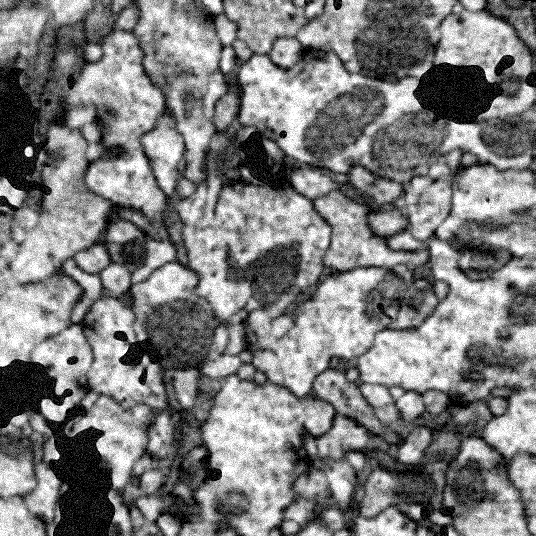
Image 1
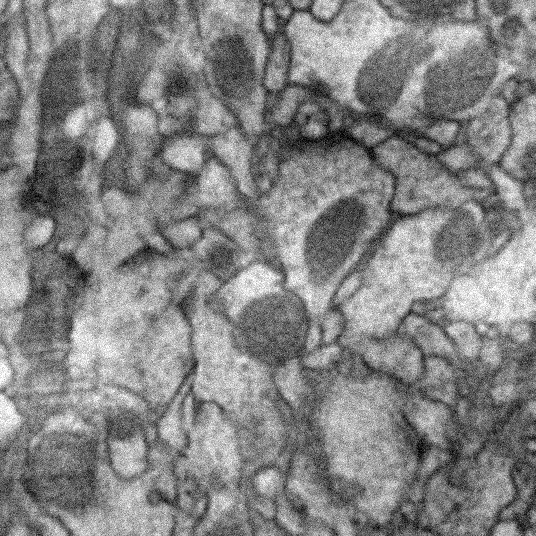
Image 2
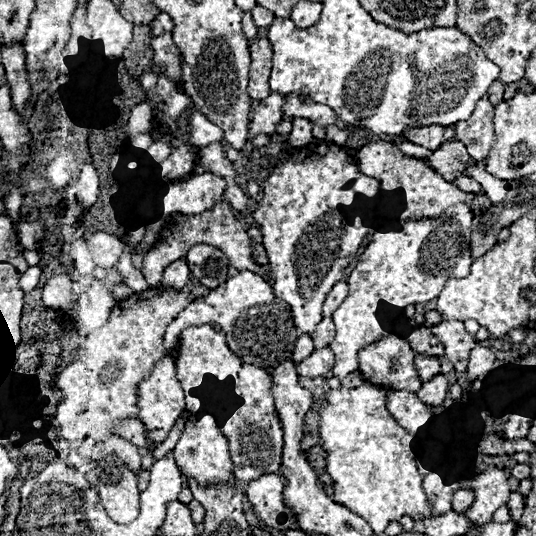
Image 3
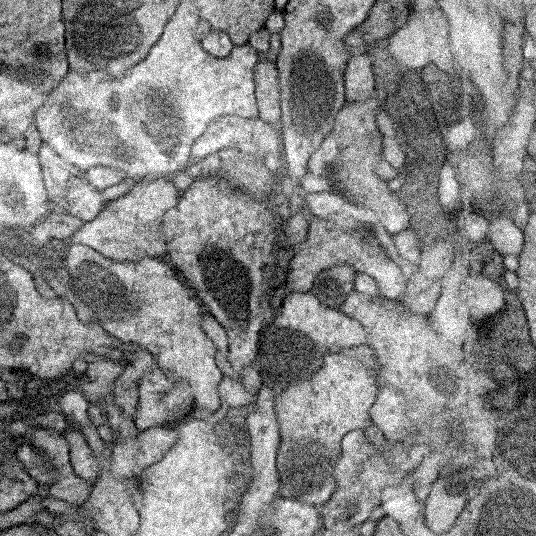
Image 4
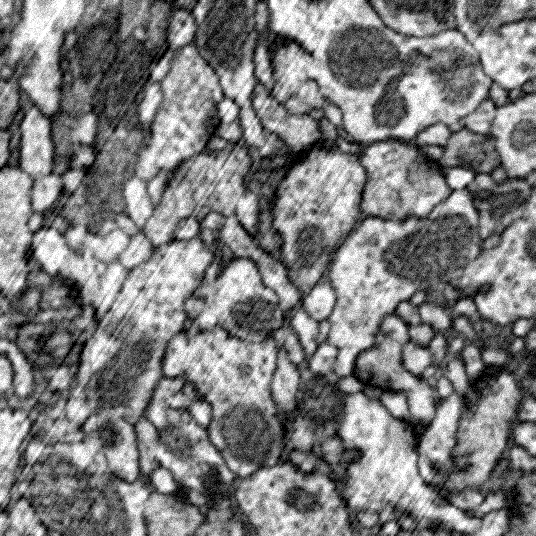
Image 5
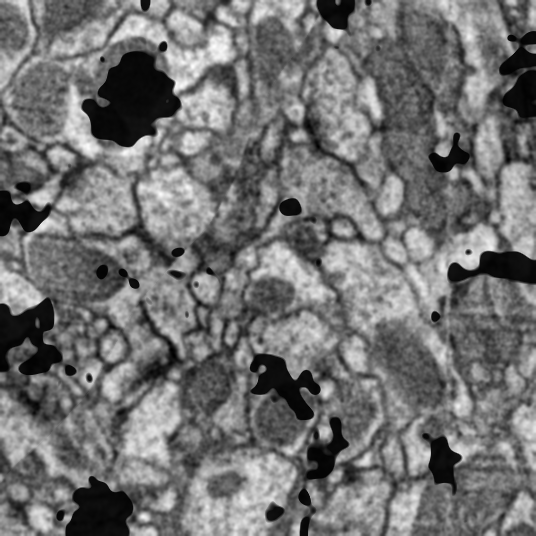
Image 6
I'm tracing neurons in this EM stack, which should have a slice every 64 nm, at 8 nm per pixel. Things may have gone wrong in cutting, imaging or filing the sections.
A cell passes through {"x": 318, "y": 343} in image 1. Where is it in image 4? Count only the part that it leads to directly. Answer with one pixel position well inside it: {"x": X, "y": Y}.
{"x": 144, "y": 302}

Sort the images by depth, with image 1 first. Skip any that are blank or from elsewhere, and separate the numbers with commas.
1, 2, 3, 4, 5, 6

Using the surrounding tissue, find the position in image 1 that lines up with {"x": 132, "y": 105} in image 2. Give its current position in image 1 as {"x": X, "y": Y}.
{"x": 61, "y": 126}

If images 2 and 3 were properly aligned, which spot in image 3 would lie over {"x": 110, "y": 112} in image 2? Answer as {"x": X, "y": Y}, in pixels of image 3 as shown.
{"x": 92, "y": 159}

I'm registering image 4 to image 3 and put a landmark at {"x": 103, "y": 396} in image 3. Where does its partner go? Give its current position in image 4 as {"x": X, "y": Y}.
{"x": 452, "y": 404}

